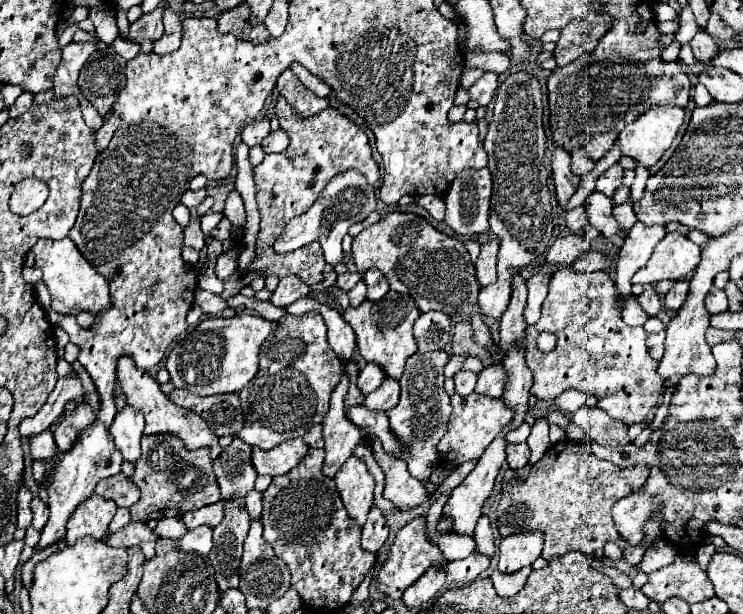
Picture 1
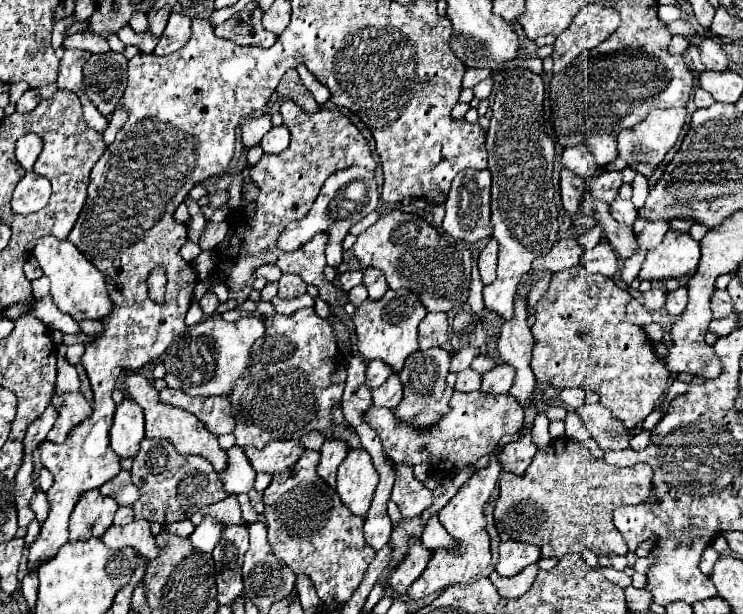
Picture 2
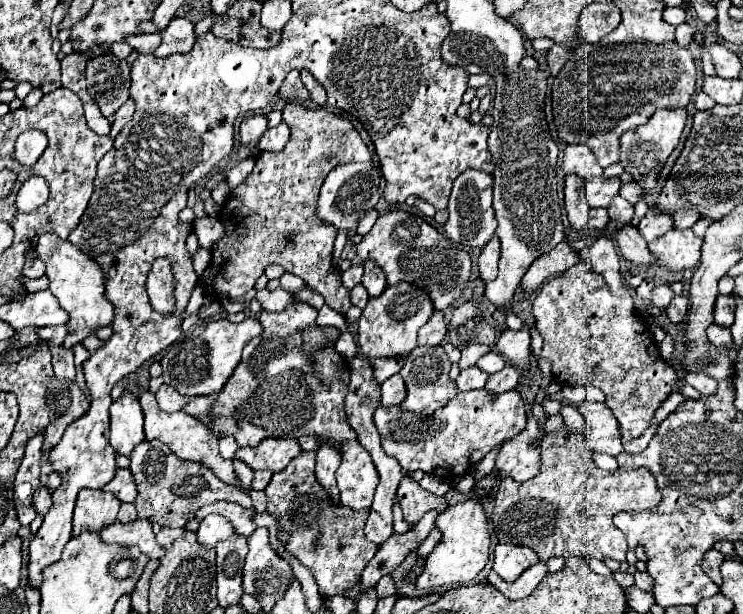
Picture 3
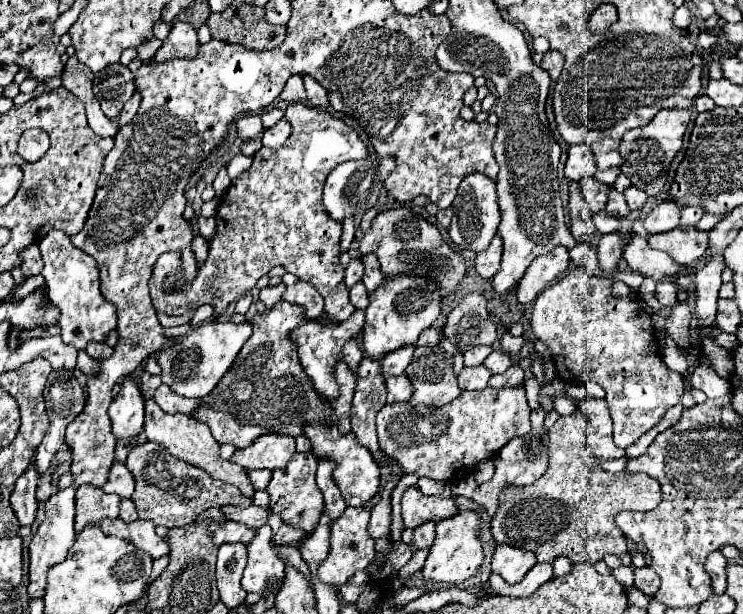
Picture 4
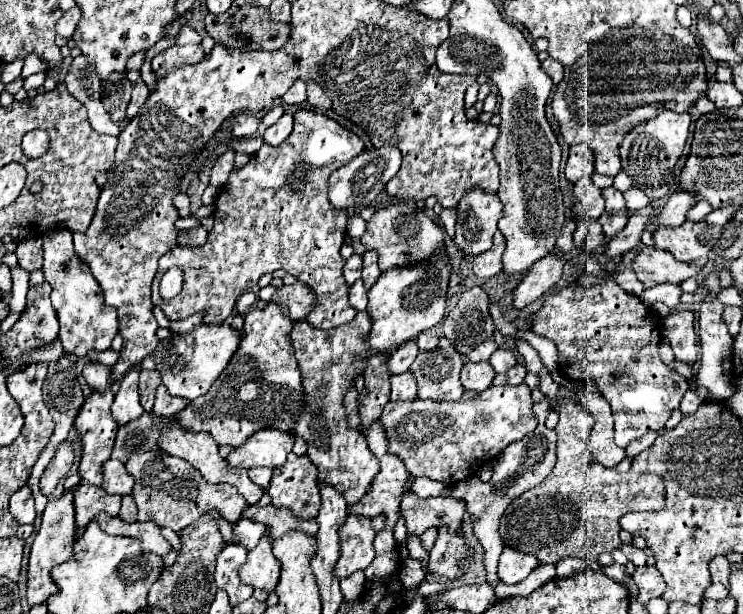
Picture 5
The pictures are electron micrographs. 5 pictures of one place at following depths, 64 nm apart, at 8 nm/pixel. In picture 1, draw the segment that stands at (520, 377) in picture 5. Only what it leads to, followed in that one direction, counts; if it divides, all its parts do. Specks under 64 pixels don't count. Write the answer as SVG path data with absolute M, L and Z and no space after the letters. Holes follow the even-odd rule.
M492 364L488 368L484 368L478 374L478 384L476 384L476 392L484 394L484 396L492 396L492 398L500 398L504 392L504 384L506 384L506 370L502 364Z

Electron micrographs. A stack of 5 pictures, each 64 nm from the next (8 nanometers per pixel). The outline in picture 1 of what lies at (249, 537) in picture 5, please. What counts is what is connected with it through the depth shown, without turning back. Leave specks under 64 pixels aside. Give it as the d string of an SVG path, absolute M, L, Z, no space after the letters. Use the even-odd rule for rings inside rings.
M198 526L196 530L188 530L188 534L176 540L178 548L184 552L208 554L212 550L212 526Z

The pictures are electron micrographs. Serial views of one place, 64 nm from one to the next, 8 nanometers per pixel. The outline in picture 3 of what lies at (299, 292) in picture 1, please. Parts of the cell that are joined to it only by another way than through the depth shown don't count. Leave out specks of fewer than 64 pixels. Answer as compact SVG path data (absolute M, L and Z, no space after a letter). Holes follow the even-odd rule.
M290 272L282 274L280 282L282 282L282 288L286 288L288 292L296 292L296 290L300 290L304 286L304 280L298 278L298 276L294 276L294 274L290 274Z

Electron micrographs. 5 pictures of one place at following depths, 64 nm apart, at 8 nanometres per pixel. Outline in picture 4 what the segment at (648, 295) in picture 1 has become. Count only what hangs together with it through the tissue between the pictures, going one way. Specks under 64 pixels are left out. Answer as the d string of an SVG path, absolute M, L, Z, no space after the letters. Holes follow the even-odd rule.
M658 282L658 284L656 284L654 296L656 296L656 300L658 300L662 306L672 308L672 306L676 304L676 300L678 300L676 294L678 294L678 290L676 290L676 284L674 284L674 282Z

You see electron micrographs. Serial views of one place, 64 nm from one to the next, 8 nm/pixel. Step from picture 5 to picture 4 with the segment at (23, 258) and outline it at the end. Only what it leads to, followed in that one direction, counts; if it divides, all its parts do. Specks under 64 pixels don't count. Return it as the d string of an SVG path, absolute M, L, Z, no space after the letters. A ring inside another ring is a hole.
M30 244L20 252L20 268L24 276L36 276L42 272L42 258L38 244Z

